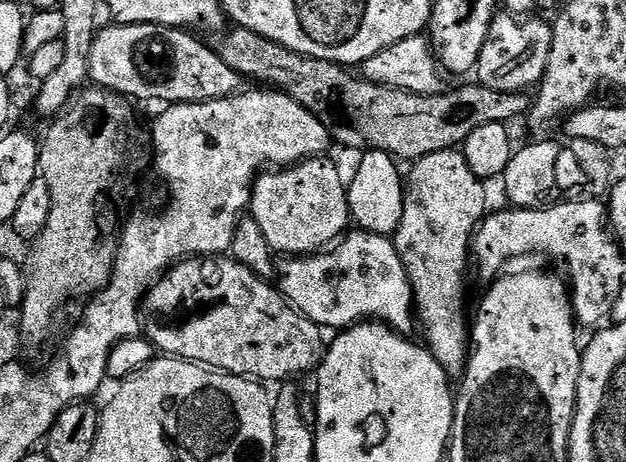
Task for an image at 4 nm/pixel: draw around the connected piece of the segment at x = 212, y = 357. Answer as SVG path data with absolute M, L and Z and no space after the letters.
M206 255L201 259L183 259L177 262L165 276L153 282L152 288L144 297L144 313L146 316L144 321L144 333L149 340L154 342L155 350L184 361L193 361L224 373L236 373L244 377L257 379L262 383L271 383L270 381L282 383L287 379L294 379L290 377L296 376L297 373L306 373L309 369L310 372L317 370L318 366L322 364L324 356L324 341L322 345L322 336L324 336L323 330L319 328L319 326L312 324L300 310L294 308L294 306L283 297L282 292L271 284L267 278L257 277L251 269L244 267L240 262L234 260L234 258L229 255Z

